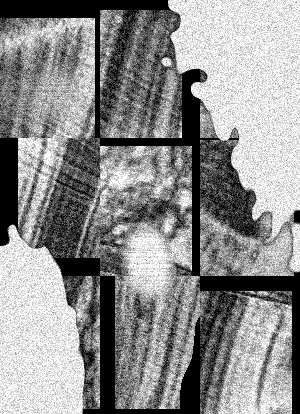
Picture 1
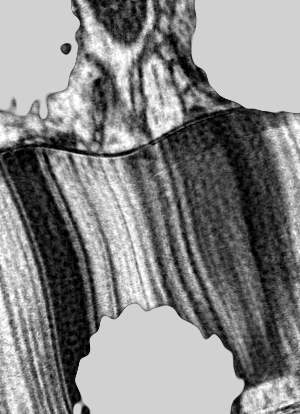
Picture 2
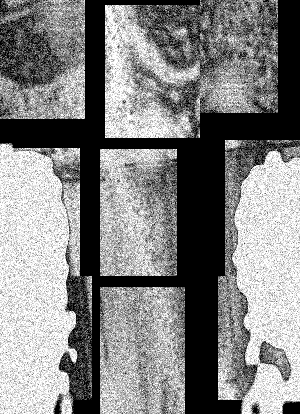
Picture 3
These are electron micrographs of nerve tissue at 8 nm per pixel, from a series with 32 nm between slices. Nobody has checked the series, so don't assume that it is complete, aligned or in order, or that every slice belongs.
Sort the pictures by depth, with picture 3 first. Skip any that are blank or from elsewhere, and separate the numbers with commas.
3, 1, 2

